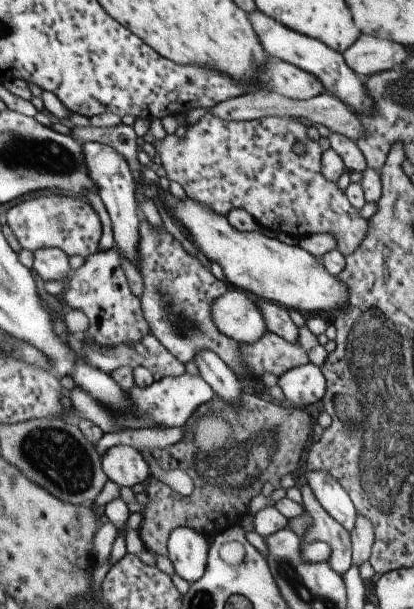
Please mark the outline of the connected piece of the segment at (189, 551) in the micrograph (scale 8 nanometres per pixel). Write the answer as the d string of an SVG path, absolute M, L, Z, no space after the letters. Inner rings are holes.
M182 525L174 527L166 539L169 566L188 584L204 573L209 548L207 539L203 533Z

